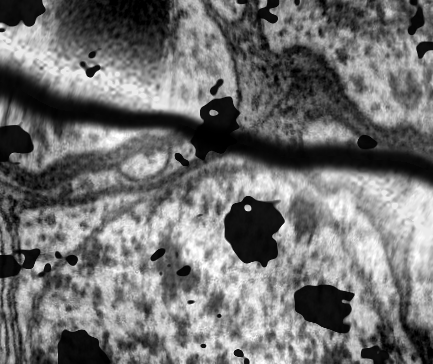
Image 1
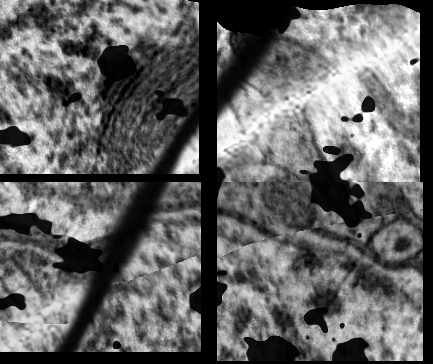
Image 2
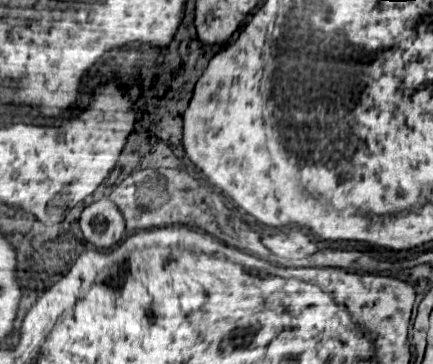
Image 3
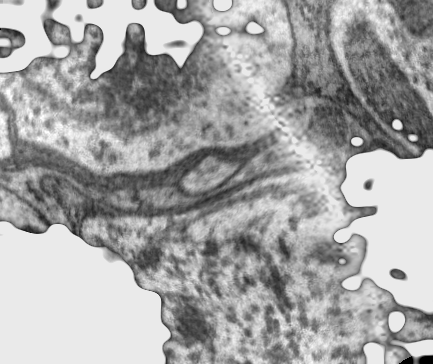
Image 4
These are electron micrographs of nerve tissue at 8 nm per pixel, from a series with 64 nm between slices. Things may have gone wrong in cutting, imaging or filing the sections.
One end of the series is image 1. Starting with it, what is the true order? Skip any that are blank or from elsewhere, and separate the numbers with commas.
1, 3, 2, 4

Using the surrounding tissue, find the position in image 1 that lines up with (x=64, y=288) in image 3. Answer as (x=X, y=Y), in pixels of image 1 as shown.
(x=368, y=240)

